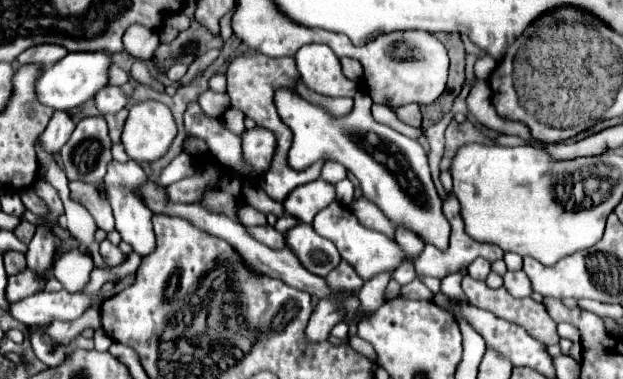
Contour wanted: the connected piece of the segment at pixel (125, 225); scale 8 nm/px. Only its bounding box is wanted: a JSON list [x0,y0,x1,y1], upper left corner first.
[104,160,156,256]

